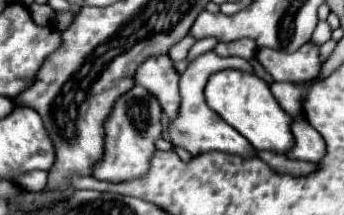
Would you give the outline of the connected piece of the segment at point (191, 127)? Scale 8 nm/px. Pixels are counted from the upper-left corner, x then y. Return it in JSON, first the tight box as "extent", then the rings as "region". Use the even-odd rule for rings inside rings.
{"extent":[169,51,253,157],"region":[[[213,51],[199,55],[195,61],[189,63],[189,67],[181,75],[181,83],[179,83],[179,87],[181,87],[181,99],[183,99],[181,101],[181,109],[179,109],[179,117],[169,125],[169,135],[171,135],[171,143],[173,145],[185,147],[191,155],[199,155],[199,153],[205,153],[205,151],[237,153],[241,157],[251,157],[253,155],[253,149],[251,149],[249,141],[245,137],[241,137],[229,123],[225,123],[215,111],[211,111],[207,107],[207,103],[205,103],[205,97],[203,97],[203,87],[205,87],[209,75],[215,73],[215,71],[219,71],[219,69],[229,69],[229,67],[253,73],[251,65],[245,59],[239,59],[239,57],[227,57],[227,59],[223,59],[223,57],[215,55]]]}

